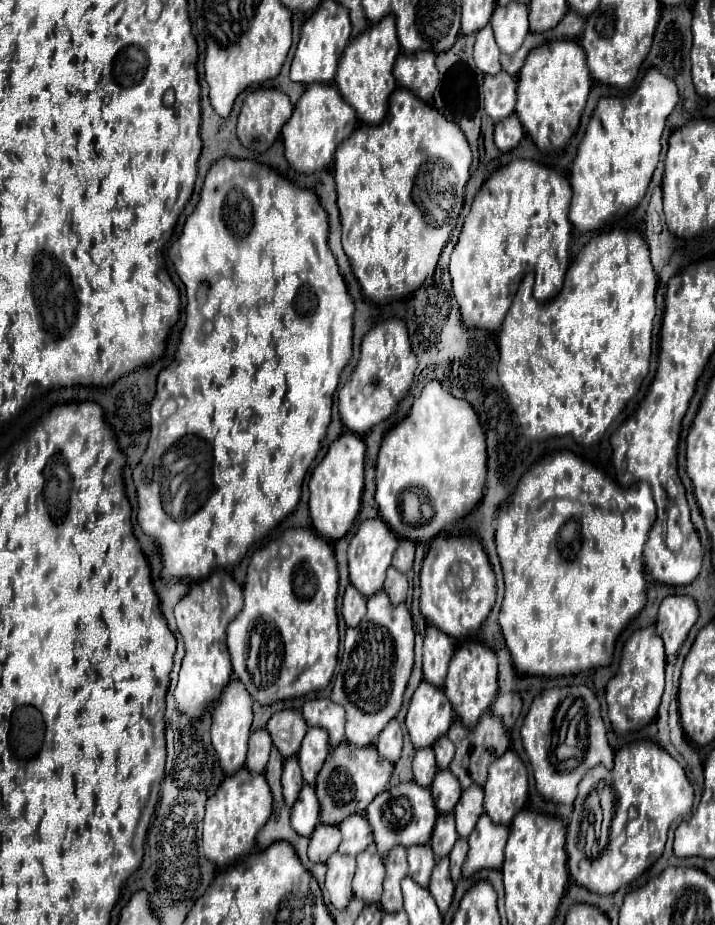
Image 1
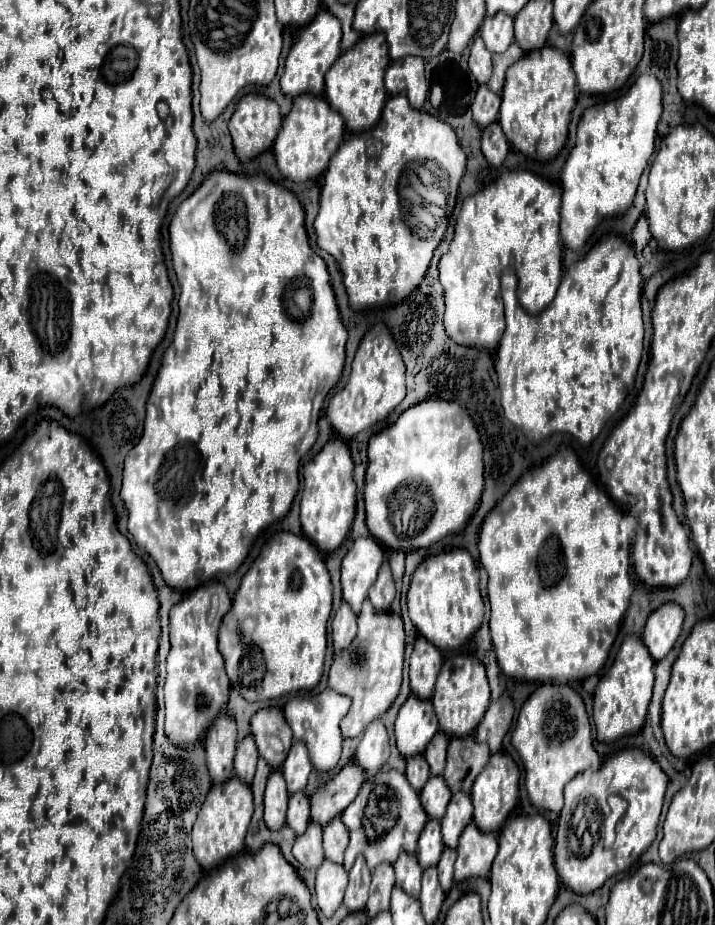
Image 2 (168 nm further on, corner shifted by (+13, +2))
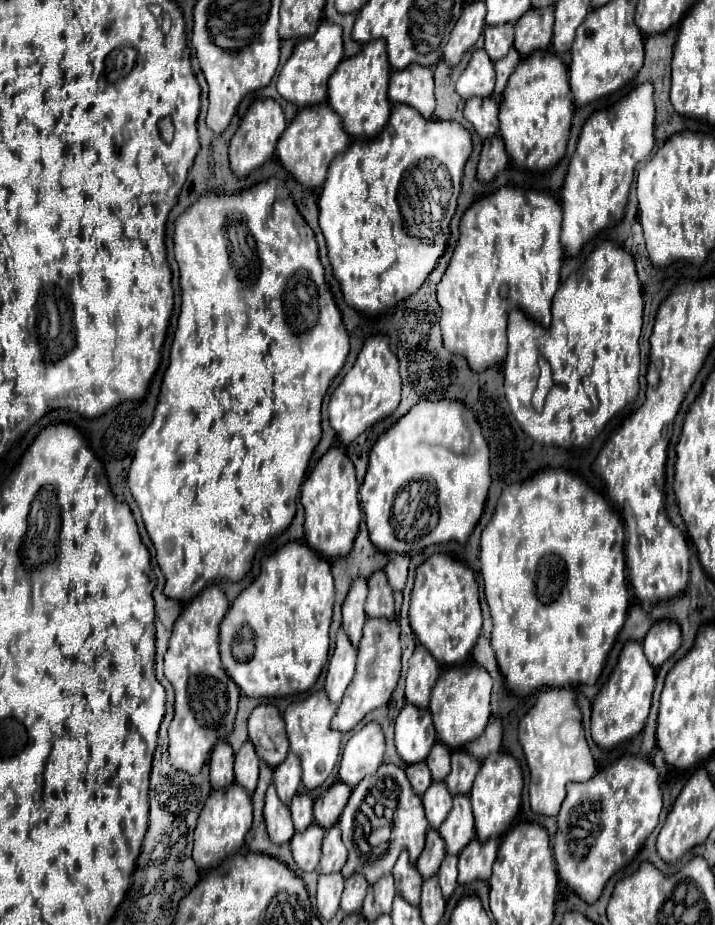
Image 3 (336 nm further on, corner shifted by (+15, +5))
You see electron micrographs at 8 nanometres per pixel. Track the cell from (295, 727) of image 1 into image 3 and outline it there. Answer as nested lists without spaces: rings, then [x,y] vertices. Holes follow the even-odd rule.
[[[261,704],[251,712],[249,740],[253,742],[257,756],[271,768],[285,760],[289,752],[289,740],[281,712],[273,704]]]

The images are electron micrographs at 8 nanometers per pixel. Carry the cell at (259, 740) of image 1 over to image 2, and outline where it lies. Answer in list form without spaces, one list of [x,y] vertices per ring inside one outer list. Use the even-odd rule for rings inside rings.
[[[247,735],[239,745],[237,745],[237,755],[235,755],[235,777],[241,779],[243,783],[251,785],[253,775],[255,775],[255,765],[257,765],[257,747],[255,739]]]

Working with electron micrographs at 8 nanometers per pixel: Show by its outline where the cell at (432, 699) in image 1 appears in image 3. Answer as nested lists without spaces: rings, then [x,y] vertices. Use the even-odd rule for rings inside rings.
[[[405,704],[395,720],[395,748],[401,760],[405,764],[415,764],[425,760],[435,742],[437,742],[437,736],[435,736],[431,712],[427,708],[413,708],[413,704]]]

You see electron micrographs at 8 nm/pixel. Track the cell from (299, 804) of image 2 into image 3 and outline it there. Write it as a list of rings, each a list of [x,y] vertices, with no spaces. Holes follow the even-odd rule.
[[[295,794],[289,808],[295,830],[303,832],[313,822],[313,798],[307,794]]]

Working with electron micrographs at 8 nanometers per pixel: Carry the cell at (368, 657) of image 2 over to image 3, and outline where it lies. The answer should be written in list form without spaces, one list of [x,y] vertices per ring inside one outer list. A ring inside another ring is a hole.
[[[367,618],[361,644],[359,644],[359,662],[357,662],[357,672],[343,696],[343,702],[339,706],[337,716],[331,720],[331,728],[339,732],[349,732],[353,730],[365,714],[371,710],[383,706],[389,702],[393,690],[397,688],[399,674],[401,674],[401,640],[399,640],[401,628],[397,620],[373,620]]]

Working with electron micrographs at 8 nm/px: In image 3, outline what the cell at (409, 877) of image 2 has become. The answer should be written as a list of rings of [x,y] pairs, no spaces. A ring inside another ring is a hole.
[[[403,850],[399,854],[399,860],[397,864],[393,866],[393,878],[395,878],[395,888],[397,892],[403,894],[403,898],[417,906],[419,904],[419,896],[421,896],[421,884],[423,884],[423,878],[421,874],[417,872],[417,868],[409,862],[409,854]]]

